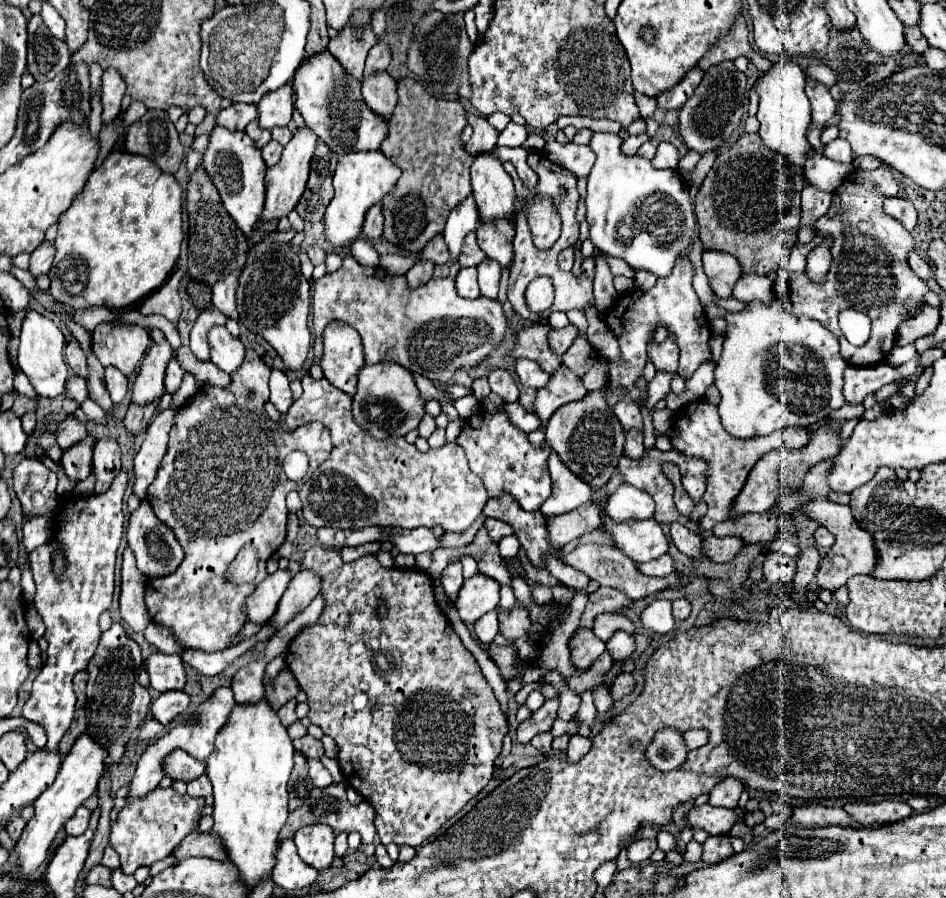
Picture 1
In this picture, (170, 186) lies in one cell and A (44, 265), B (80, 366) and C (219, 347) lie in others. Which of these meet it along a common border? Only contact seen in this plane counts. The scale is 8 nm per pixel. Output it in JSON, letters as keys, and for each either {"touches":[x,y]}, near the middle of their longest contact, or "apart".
{"A":{"touches":[53,258]},"B":"apart","C":"apart"}

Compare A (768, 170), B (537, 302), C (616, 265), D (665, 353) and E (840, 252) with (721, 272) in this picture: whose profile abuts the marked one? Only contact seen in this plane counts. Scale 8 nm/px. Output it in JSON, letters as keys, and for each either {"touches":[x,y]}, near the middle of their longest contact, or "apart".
{"A":{"touches":[727,253]},"B":"apart","C":"apart","D":"apart","E":"apart"}

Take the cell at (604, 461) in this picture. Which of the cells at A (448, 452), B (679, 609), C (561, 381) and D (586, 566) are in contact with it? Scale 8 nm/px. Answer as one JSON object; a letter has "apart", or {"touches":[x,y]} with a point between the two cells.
{"A":"apart","B":"apart","C":{"touches":[564,405]},"D":"apart"}

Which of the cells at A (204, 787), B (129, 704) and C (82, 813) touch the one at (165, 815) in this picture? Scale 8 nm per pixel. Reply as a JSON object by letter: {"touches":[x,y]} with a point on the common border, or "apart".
{"A":{"touches":[195,796]},"B":"apart","C":"apart"}

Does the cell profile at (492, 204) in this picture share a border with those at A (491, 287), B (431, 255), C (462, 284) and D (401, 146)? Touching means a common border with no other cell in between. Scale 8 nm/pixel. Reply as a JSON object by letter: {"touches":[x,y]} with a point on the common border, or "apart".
{"A":"apart","B":"apart","C":"apart","D":{"touches":[470,175]}}

